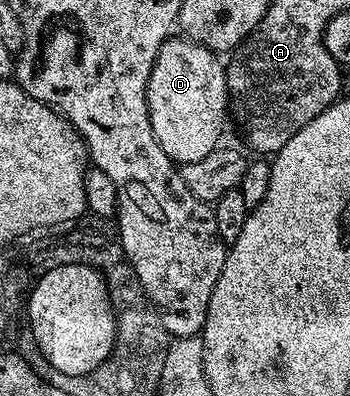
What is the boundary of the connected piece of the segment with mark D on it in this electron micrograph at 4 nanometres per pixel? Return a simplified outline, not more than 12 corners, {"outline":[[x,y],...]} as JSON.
{"outline":[[170,36],[145,92],[173,162],[218,148],[229,88],[218,54]]}

